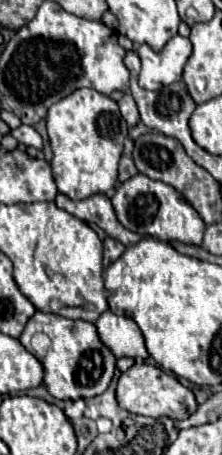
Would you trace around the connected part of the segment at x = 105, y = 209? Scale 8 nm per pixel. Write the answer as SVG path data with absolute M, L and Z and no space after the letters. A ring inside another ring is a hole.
M58 194L56 196L56 206L66 210L68 214L80 218L80 220L86 220L86 222L92 222L96 226L100 226L108 236L112 236L114 240L120 240L124 246L130 246L134 242L140 240L138 234L126 230L118 220L116 220L116 214L114 214L114 208L112 208L112 202L108 200L108 196L100 194L100 196L90 196L88 200L80 200L80 202L74 202L74 200L68 200L64 194Z

